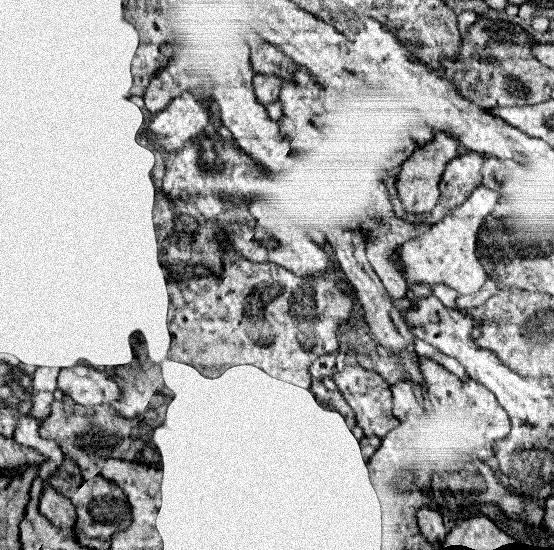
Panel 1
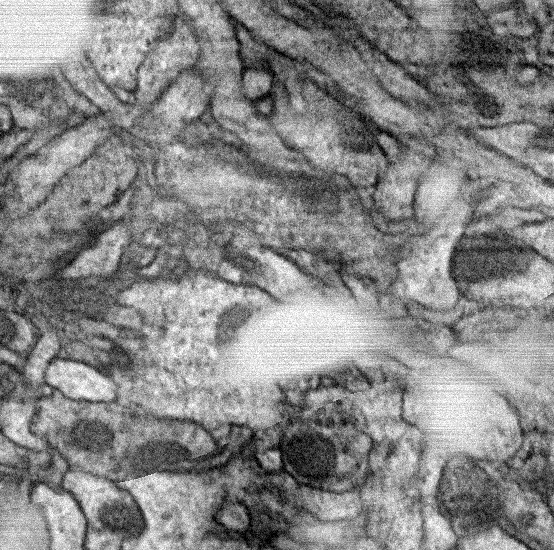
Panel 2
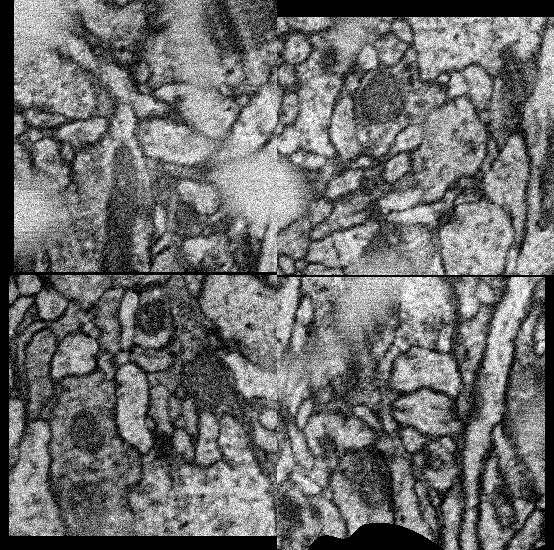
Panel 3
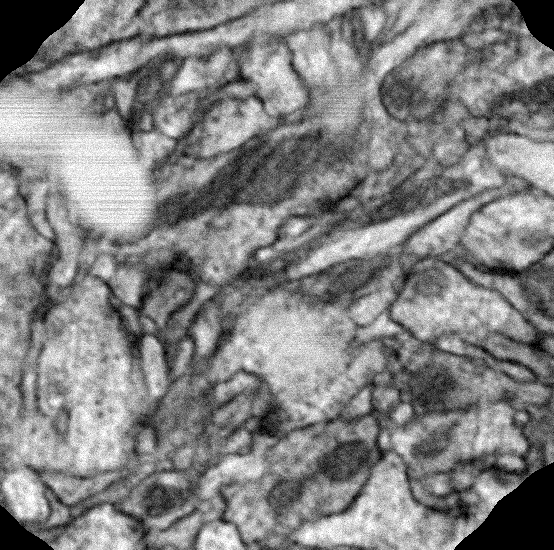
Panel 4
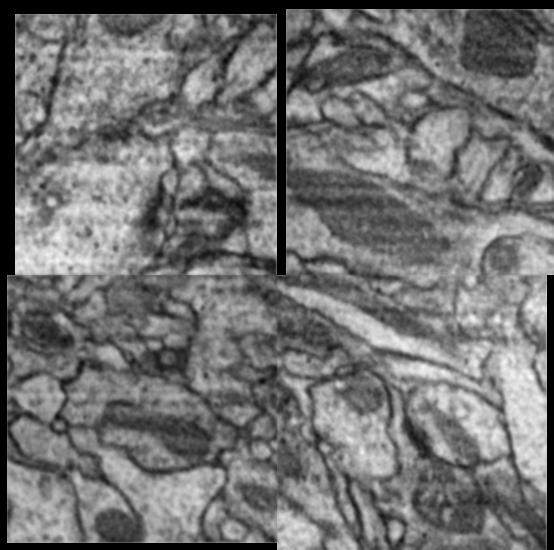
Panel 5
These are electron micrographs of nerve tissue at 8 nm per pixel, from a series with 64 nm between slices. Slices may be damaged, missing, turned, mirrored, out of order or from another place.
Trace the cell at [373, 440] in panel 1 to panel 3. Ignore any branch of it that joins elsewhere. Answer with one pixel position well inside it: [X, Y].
[394, 169]

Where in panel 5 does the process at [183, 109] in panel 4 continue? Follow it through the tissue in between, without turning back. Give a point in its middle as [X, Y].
[335, 110]

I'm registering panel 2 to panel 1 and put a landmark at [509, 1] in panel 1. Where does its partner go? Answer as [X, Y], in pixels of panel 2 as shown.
[483, 21]

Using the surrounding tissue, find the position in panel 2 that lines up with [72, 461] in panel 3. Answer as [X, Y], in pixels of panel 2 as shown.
[115, 456]

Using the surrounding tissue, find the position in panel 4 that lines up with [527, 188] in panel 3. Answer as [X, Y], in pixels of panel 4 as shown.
[439, 214]

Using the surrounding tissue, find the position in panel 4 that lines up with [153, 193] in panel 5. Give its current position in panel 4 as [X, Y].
[114, 318]

